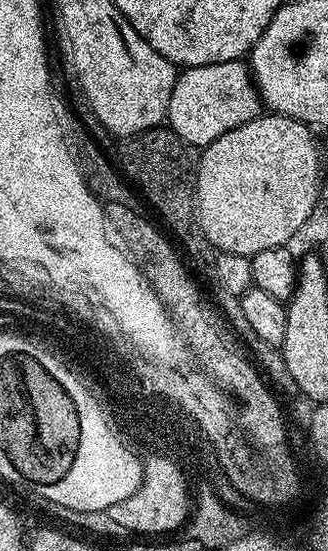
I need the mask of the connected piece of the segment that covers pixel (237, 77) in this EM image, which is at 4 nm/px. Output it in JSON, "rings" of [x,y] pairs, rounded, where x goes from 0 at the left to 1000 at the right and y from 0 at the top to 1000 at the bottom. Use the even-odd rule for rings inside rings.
{"rings":[[[747,111],[674,113],[671,116],[622,116],[573,120],[546,132],[537,152],[524,160],[524,174],[512,181],[506,221],[537,249],[552,250],[579,269],[625,269],[637,258],[655,258],[683,240],[707,240],[802,205],[799,176],[774,156],[774,136],[762,132]]]}

